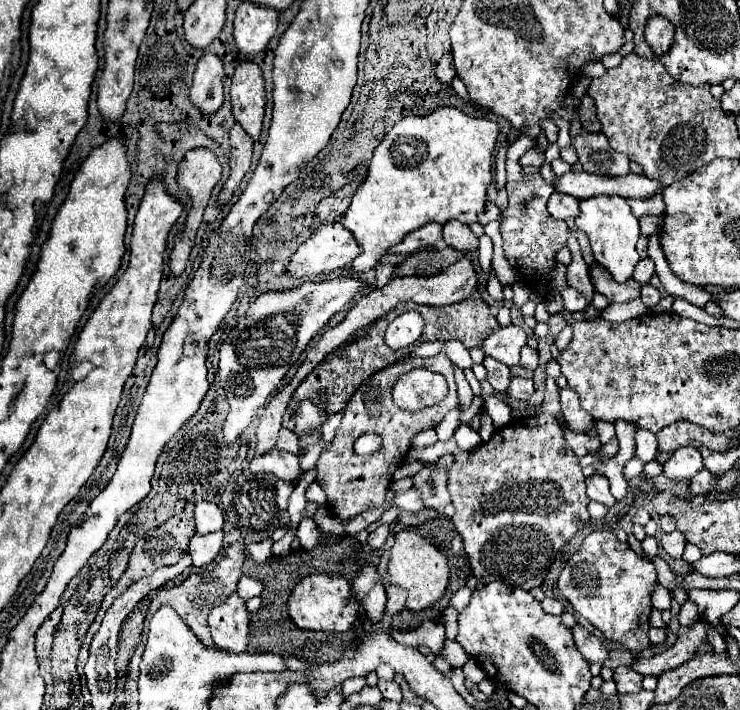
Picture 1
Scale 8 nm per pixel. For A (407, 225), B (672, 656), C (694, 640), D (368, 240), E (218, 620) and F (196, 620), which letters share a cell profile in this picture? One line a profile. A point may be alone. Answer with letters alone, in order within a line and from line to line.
A D
B C
E
F

